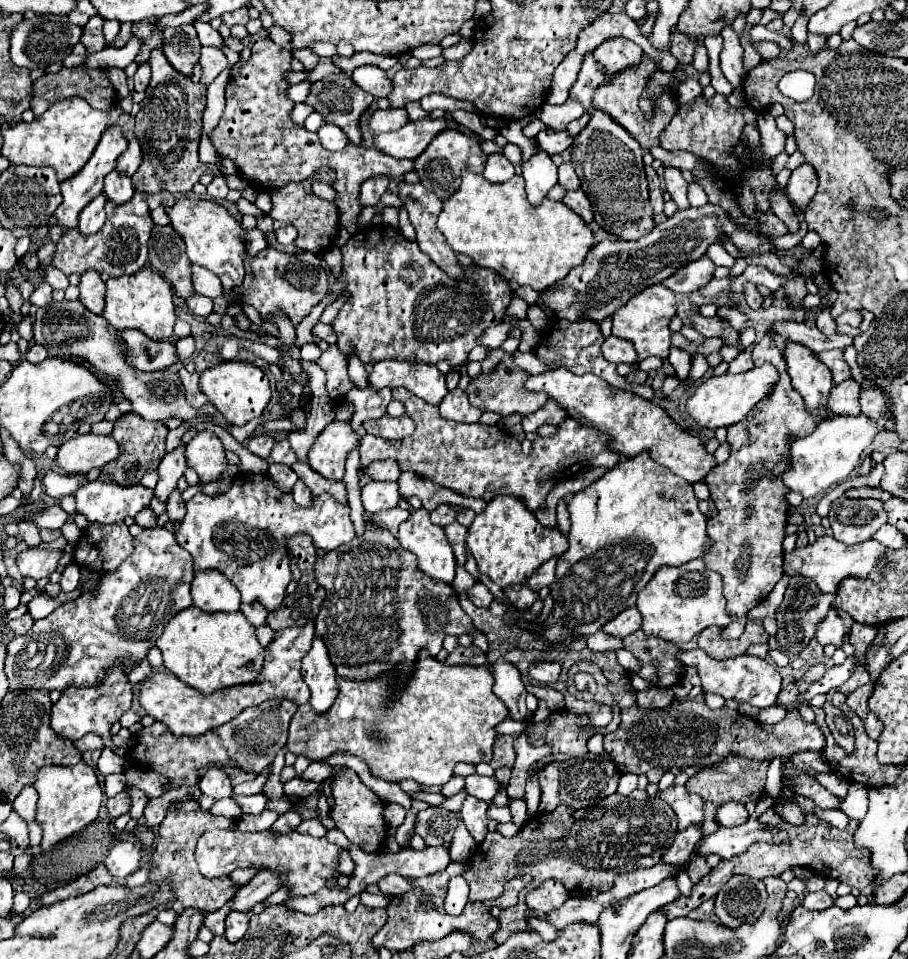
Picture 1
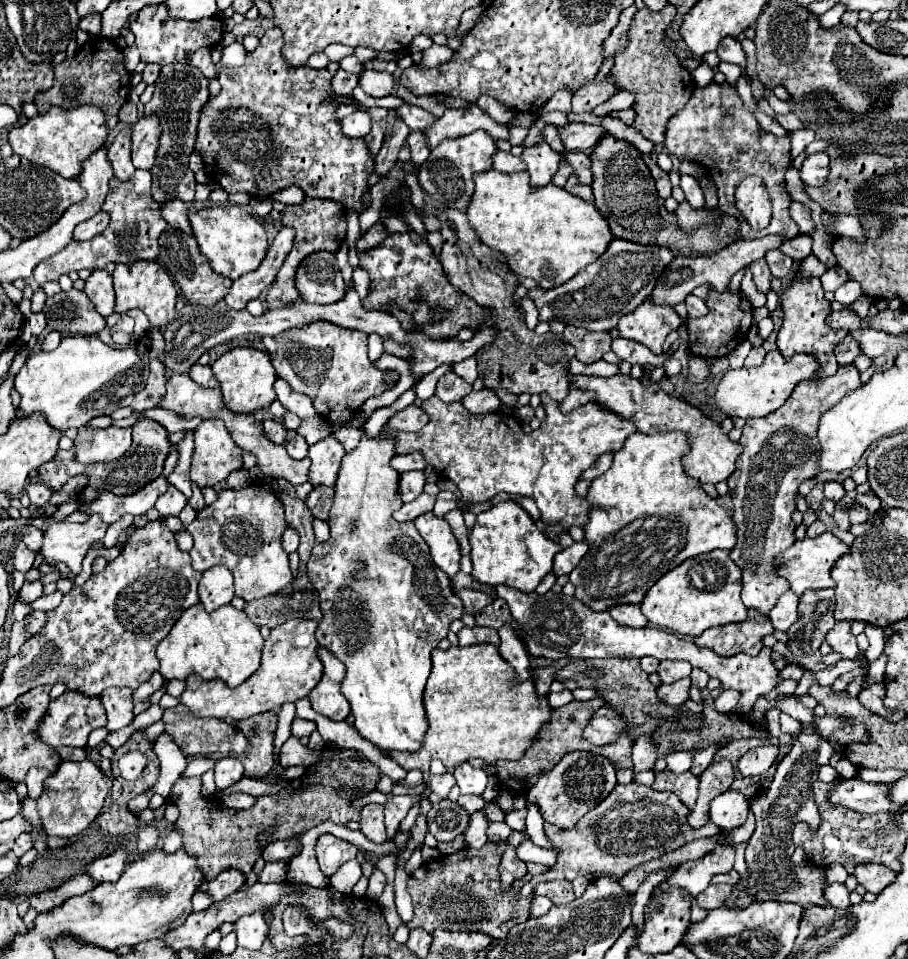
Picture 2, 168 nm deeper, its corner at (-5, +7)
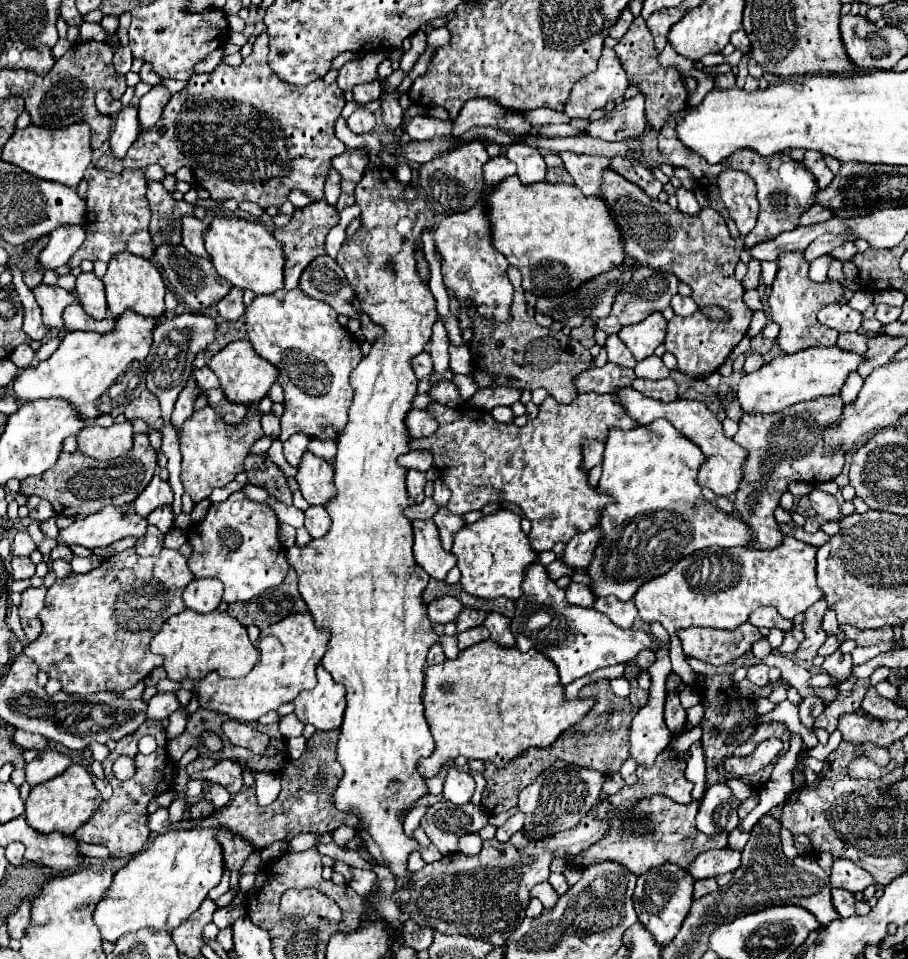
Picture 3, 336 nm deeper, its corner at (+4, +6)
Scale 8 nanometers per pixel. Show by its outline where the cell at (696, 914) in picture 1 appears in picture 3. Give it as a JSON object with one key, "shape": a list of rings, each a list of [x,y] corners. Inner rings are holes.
{"shape":[[[702,879],[702,881],[696,881],[696,883],[694,883],[694,899],[700,899],[700,897],[704,897],[706,893],[712,893],[716,887],[718,887],[716,879]]]}

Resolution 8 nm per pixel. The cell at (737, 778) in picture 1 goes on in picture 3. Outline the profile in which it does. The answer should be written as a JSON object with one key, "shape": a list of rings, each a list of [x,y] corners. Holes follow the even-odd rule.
{"shape":[[[764,723],[764,725],[756,727],[754,735],[752,735],[746,743],[742,743],[742,745],[738,747],[738,751],[754,751],[754,747],[756,747],[760,741],[770,739],[770,737],[782,739],[784,733],[786,733],[786,727],[784,727],[782,723]]]}

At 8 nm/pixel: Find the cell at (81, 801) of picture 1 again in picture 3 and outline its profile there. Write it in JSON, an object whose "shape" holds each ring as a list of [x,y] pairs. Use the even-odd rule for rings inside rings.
{"shape":[[[70,765],[64,773],[58,777],[40,783],[38,787],[32,787],[30,797],[26,799],[26,823],[30,823],[32,829],[40,833],[52,833],[58,831],[62,835],[74,835],[74,831],[84,825],[94,811],[100,807],[102,797],[94,785],[92,773],[82,765]]]}

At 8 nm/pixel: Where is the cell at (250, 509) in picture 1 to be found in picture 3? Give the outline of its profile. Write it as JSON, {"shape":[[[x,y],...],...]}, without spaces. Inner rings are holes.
{"shape":[[[242,491],[222,503],[212,503],[200,523],[188,527],[186,539],[192,547],[188,567],[194,577],[218,577],[224,583],[224,601],[248,601],[250,597],[278,587],[290,565],[278,543],[278,519],[272,507],[250,501]]]}

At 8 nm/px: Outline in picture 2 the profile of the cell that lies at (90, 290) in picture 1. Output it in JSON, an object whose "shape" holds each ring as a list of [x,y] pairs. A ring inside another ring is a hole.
{"shape":[[[93,270],[93,274],[85,280],[85,294],[101,316],[109,316],[115,312],[115,292],[111,274],[107,270]]]}

